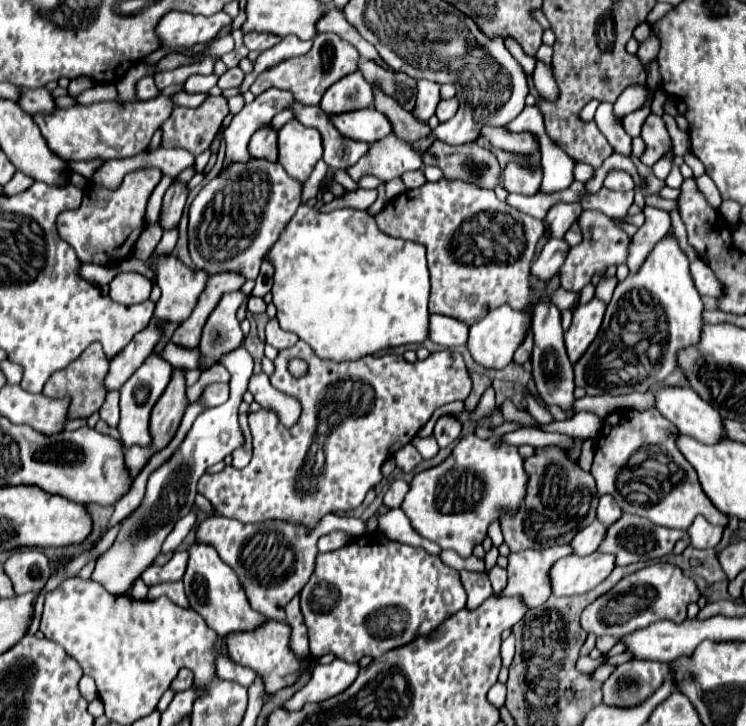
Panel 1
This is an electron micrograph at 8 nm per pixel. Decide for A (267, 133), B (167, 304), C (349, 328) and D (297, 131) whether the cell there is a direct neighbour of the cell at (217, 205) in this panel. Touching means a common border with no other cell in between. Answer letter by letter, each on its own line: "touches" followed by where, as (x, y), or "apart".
A: touches (263, 158)
B: touches (203, 270)
C: touches (282, 229)
D: touches (287, 173)

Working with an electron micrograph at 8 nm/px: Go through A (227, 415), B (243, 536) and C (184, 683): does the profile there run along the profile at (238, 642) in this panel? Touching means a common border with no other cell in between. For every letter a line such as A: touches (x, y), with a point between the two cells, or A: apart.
A: apart
B: touches (277, 620)
C: apart

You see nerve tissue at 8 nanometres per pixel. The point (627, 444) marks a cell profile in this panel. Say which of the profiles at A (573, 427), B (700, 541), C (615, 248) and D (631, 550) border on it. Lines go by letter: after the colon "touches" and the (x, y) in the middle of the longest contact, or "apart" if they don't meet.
A: touches (600, 429)
B: touches (706, 519)
C: apart
D: touches (654, 523)

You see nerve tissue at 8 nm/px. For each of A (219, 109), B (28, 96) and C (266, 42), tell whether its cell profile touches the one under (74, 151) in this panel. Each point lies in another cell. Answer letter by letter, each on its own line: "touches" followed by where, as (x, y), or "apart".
A: touches (168, 117)
B: touches (44, 113)
C: apart

